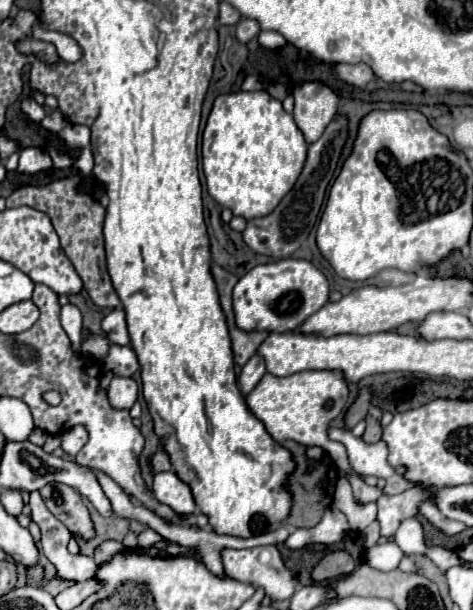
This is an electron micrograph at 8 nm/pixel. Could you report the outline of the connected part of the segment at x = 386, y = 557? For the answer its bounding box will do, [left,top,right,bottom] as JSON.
[366,542,404,572]

